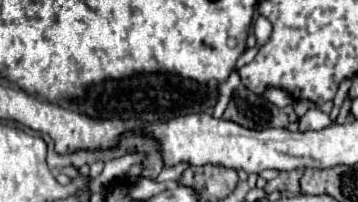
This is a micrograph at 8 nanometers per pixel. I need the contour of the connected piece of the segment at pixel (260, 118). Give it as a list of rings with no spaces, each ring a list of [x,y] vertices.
[[[238,88],[226,108],[226,120],[232,120],[250,130],[264,130],[264,128],[286,128],[288,124],[296,122],[298,116],[292,106],[276,108],[264,96],[250,92],[248,88]]]

